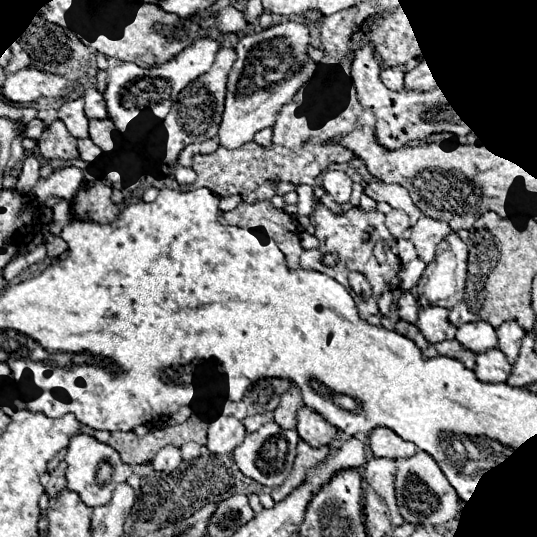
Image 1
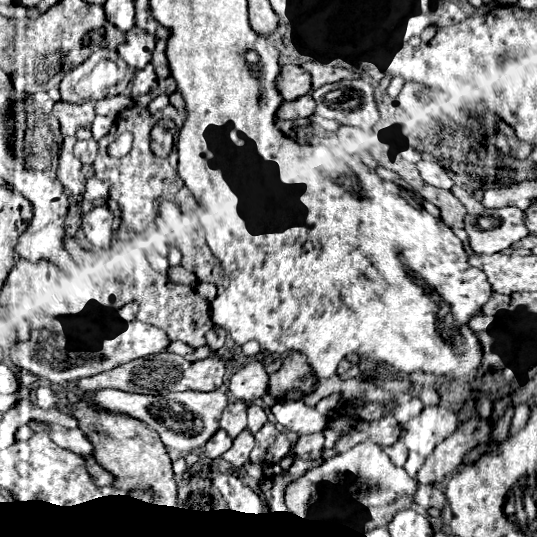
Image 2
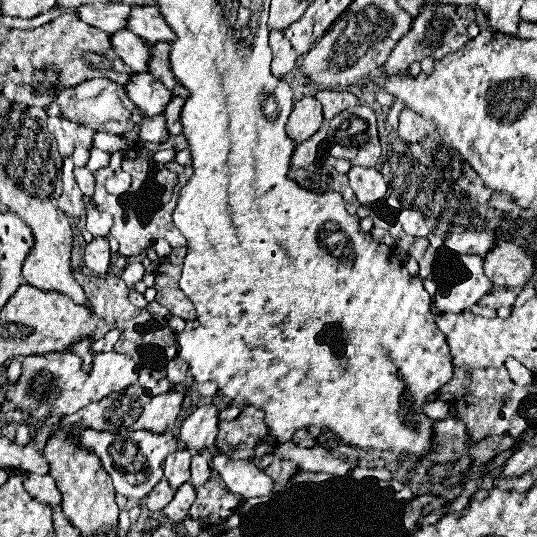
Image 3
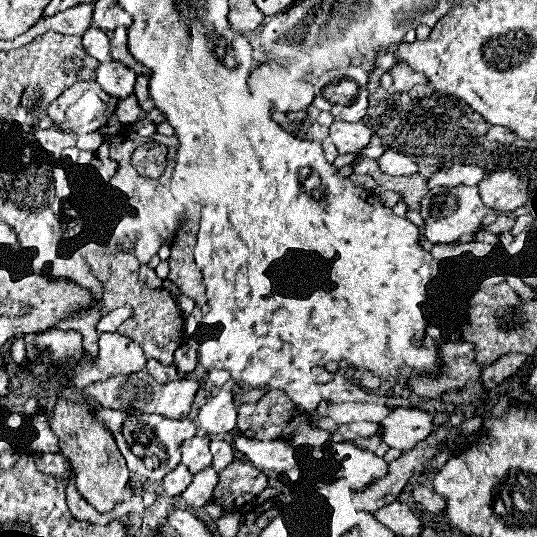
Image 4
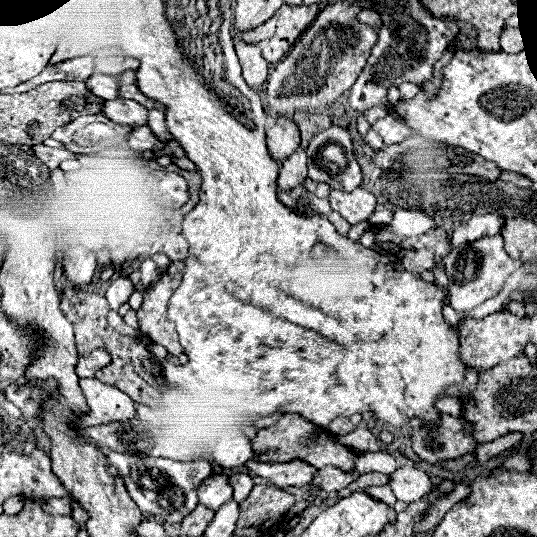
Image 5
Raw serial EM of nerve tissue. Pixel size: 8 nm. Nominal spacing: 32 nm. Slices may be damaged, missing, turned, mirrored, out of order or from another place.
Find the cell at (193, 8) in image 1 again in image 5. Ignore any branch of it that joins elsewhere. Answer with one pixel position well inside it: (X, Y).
(56, 507)

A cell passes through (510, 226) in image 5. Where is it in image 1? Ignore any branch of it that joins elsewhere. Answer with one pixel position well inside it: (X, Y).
(68, 527)

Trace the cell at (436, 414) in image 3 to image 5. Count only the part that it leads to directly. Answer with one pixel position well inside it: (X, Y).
(445, 405)

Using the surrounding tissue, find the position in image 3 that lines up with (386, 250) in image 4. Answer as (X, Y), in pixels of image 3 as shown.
(398, 314)

